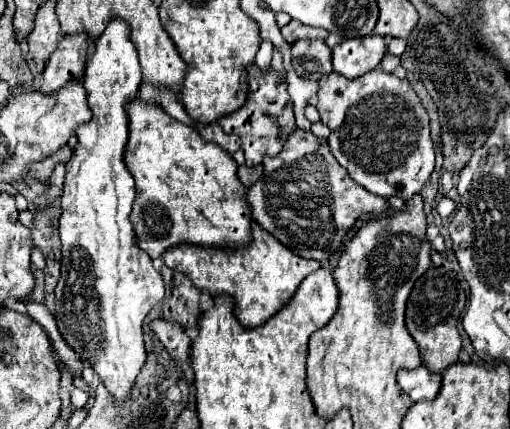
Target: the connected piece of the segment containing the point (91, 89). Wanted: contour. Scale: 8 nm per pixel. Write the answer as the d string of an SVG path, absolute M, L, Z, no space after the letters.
M118 18L106 26L104 34L94 44L94 54L88 60L84 82L92 120L76 130L78 146L66 164L66 180L62 194L60 240L62 240L62 276L56 286L56 324L66 344L84 360L90 362L102 384L114 398L114 404L124 404L136 384L136 376L146 364L144 322L150 310L164 300L164 280L154 270L150 256L140 250L136 232L130 222L132 204L136 198L134 178L124 164L124 150L128 144L128 112L126 104L138 96L142 80L138 52L130 40L128 26Z

